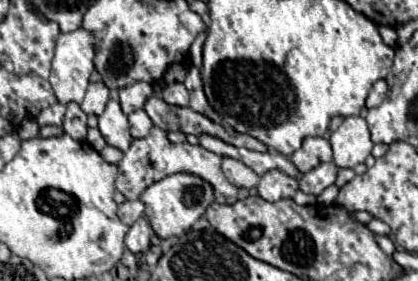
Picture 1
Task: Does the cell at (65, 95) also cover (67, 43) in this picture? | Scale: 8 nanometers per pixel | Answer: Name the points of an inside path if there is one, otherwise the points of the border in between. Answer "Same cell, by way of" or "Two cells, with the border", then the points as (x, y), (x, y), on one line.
Same cell, by way of (65, 69)

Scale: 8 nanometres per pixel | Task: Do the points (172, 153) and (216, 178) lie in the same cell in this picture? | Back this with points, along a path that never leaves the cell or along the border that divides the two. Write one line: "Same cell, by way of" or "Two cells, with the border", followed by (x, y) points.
Same cell, by way of (193, 168)

